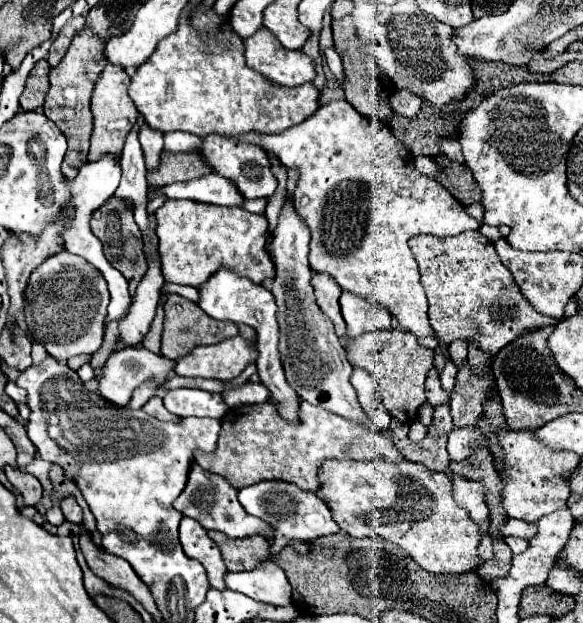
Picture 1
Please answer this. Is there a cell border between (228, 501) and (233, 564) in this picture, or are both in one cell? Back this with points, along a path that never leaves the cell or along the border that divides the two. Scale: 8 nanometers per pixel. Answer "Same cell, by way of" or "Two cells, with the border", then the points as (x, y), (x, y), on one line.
Two cells, with the border (209, 530), (222, 532), (225, 536), (231, 537), (232, 539), (262, 536), (265, 537), (269, 542), (271, 542)

